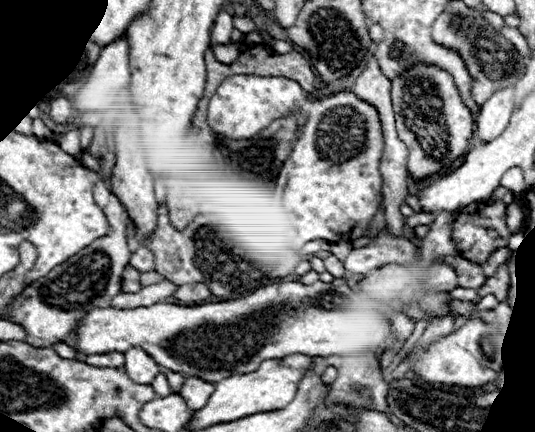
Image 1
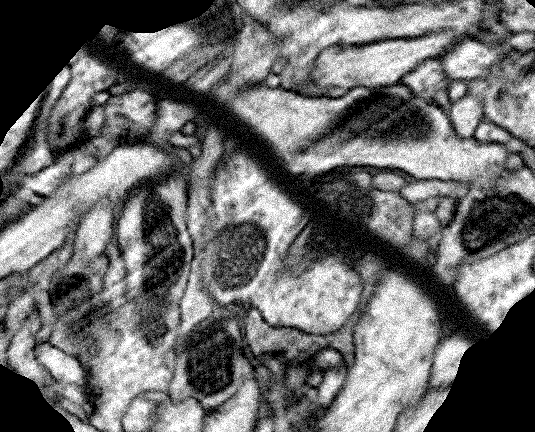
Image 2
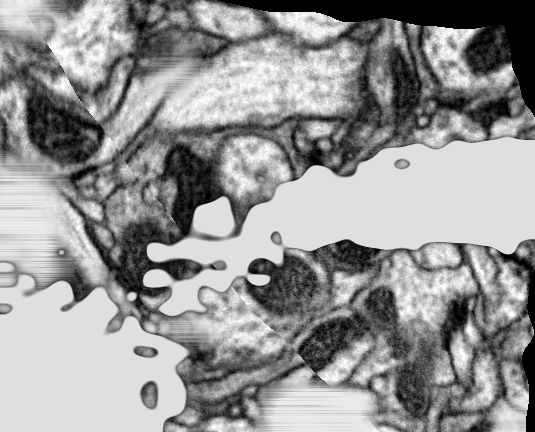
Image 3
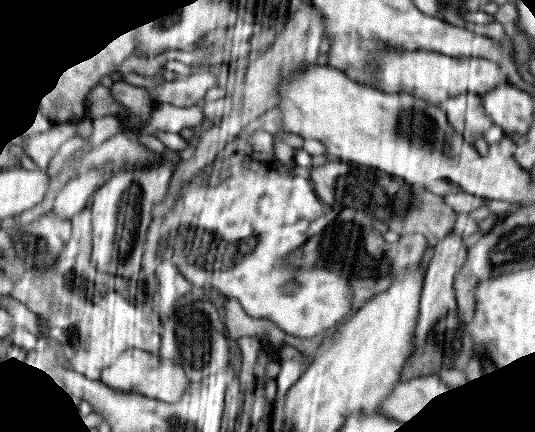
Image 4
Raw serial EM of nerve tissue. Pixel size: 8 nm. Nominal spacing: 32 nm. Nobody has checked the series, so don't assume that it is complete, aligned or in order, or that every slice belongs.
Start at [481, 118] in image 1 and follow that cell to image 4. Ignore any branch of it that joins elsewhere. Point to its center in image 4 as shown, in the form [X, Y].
[79, 190]

